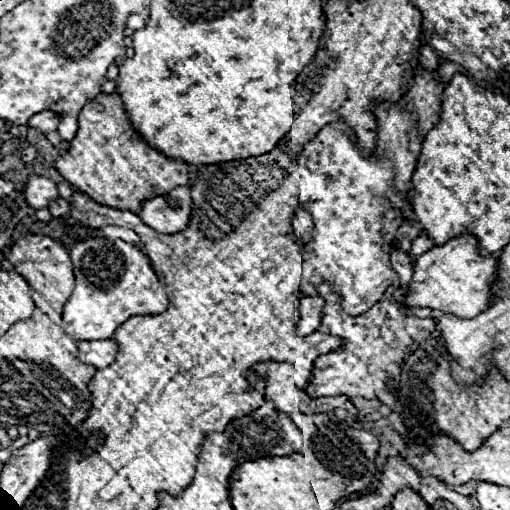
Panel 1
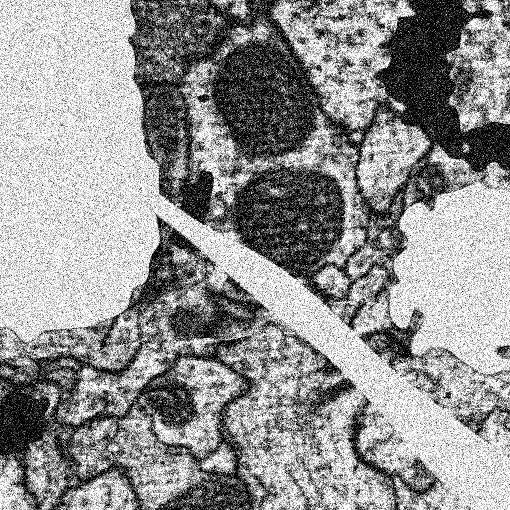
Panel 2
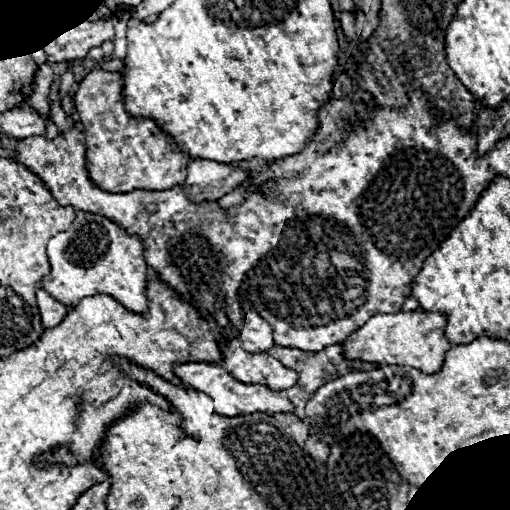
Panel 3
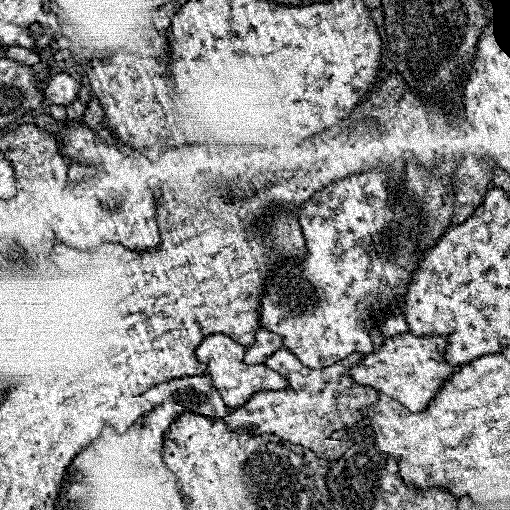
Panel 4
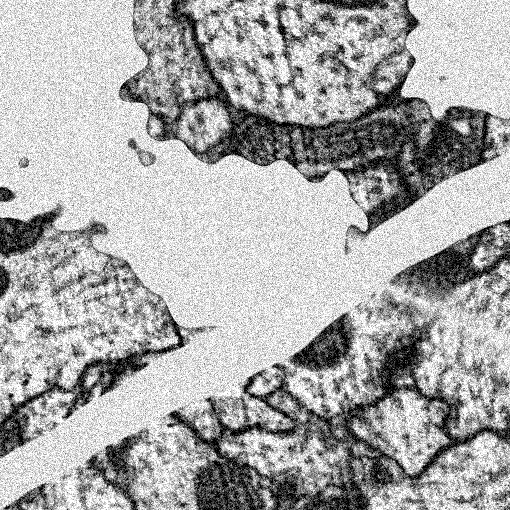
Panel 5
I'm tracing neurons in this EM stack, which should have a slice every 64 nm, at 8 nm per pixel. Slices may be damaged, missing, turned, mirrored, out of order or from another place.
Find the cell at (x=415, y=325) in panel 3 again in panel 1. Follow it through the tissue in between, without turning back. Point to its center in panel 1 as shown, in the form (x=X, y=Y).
(x=455, y=277)

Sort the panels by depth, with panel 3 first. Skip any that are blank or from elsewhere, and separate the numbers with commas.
3, 2, 5, 4, 1

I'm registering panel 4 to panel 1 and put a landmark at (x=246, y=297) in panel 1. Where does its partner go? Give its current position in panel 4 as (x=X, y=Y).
(x=233, y=266)

